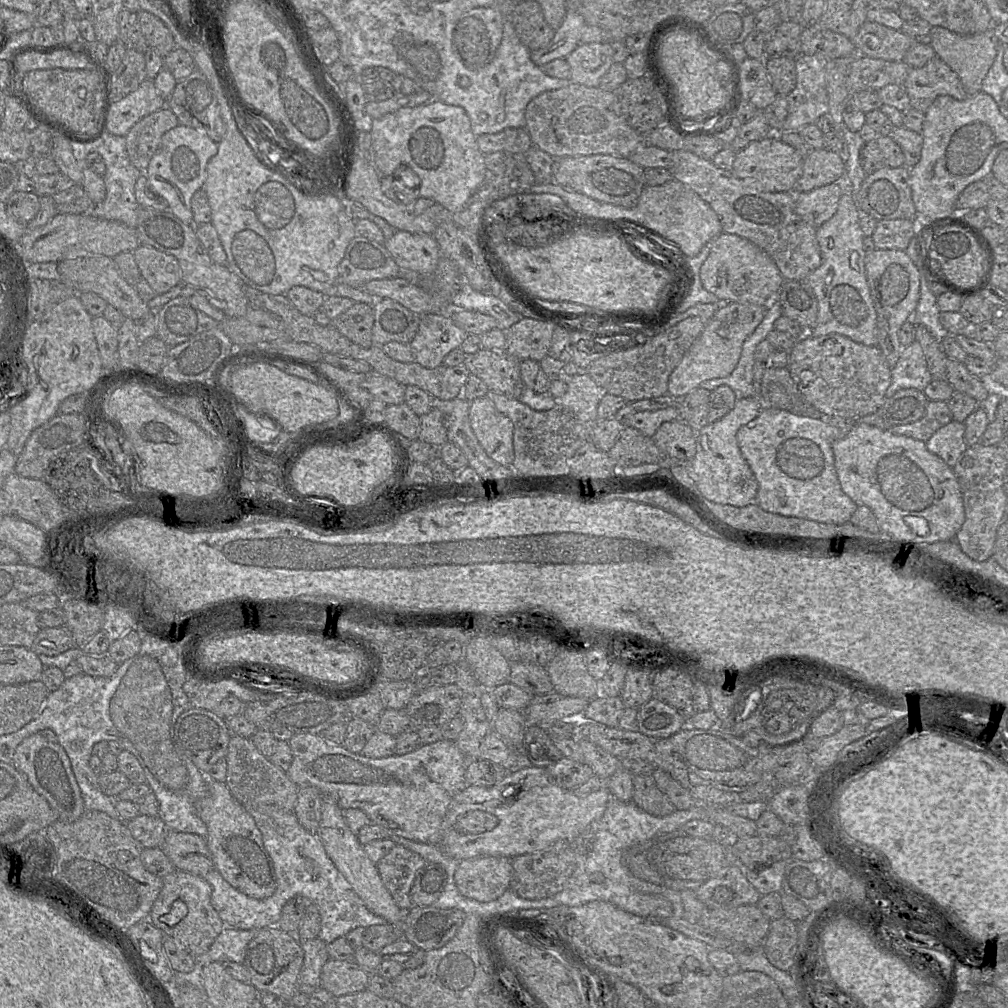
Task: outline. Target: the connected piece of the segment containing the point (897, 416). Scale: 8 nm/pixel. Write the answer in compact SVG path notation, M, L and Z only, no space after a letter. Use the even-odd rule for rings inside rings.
M900 389L885 399L876 414L890 425L909 424L924 416L928 401L921 390Z

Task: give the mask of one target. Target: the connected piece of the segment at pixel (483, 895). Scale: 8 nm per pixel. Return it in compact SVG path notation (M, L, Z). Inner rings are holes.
M480 856L460 860L454 874L459 892L479 902L496 900L510 888L513 875L511 859Z

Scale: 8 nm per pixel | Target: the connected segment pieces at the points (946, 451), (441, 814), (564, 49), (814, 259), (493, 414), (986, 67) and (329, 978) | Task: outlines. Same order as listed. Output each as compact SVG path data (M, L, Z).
M951 420L925 442L927 449L951 468L966 450L964 422Z
M294 733L288 741L293 754L289 778L298 786L314 786L325 798L333 799L341 809L358 808L370 819L370 824L386 828L390 834L430 844L441 844L442 824L453 798L468 785L465 779L468 758L458 748L456 741L439 740L422 744L403 755L371 758L353 753L343 745L327 741L321 734Z
M567 9L560 27L555 30L553 39L543 48L531 51L532 61L542 67L557 58L566 58L580 44L580 35L587 25L583 16Z
M688 150L671 151L671 158L672 166L669 171L673 178L688 185L711 206L719 216L723 232L746 238L766 252L775 262L784 282L803 280L821 265L820 247L816 238L817 228L795 212L794 192L766 192L758 181L738 178L731 170L718 168L712 160L703 159Z
M486 396L470 402L469 422L479 444L492 460L496 462L496 456L503 455L514 460L513 423Z
M932 26L929 35L926 37L926 39L921 39L921 41L927 41L930 43L936 52L936 55L939 56L947 65L949 65L954 72L957 73L967 96L974 95L981 91L982 82L992 67L997 55L995 44L991 39L990 30L986 31L985 33L960 35L941 26Z
M329 959L322 967L320 986L338 998L367 989L370 975L354 961Z

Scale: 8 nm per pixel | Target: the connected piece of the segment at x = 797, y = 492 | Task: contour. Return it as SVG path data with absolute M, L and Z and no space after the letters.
M763 408L753 421L740 427L736 435L740 452L758 483L756 503L753 504L770 513L816 522L844 524L850 521L858 506L841 488L832 450L833 442L843 437L846 429L847 424L829 423L784 410Z

